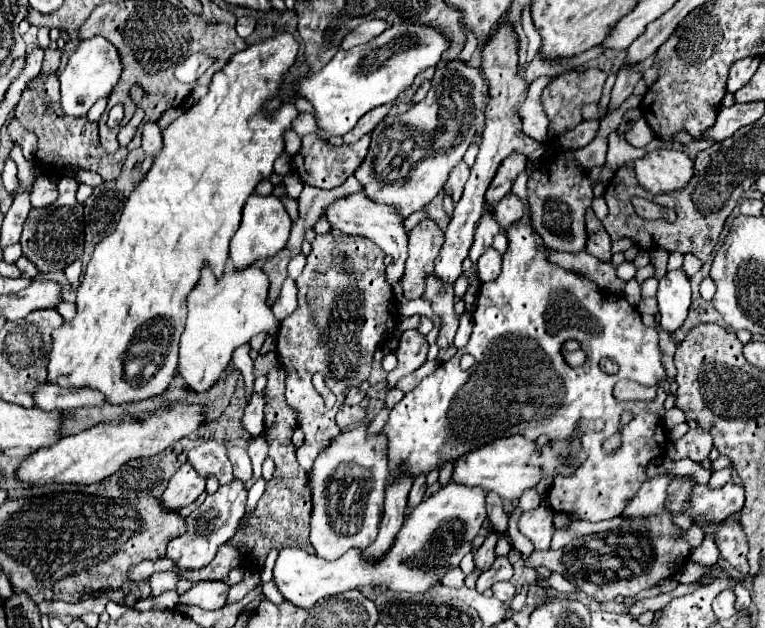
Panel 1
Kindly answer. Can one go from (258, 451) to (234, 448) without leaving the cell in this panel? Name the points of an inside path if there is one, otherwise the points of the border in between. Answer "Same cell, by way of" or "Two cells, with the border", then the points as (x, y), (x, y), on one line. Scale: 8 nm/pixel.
Two cells, with the border (245, 483), (248, 480), (251, 480), (253, 476), (252, 463), (250, 460), (250, 455), (247, 453), (247, 451)

